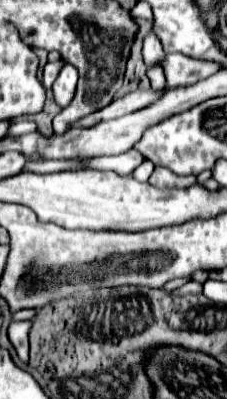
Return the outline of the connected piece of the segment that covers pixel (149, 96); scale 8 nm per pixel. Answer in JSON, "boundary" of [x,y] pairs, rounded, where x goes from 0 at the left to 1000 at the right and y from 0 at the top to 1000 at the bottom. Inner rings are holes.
{"boundary":[[[670,223],[643,228],[643,233],[617,233],[617,228],[564,233],[564,238],[529,243],[529,248],[502,248],[485,263],[414,278],[414,283],[396,283],[388,293],[361,293],[352,303],[317,308],[308,318],[405,318],[405,313],[423,313],[441,303],[476,303],[476,298],[511,298],[511,293],[537,293],[537,288],[564,288],[581,278],[608,278],[608,273],[661,263],[705,238],[714,238],[714,228],[696,233],[696,228],[670,228]]]}

